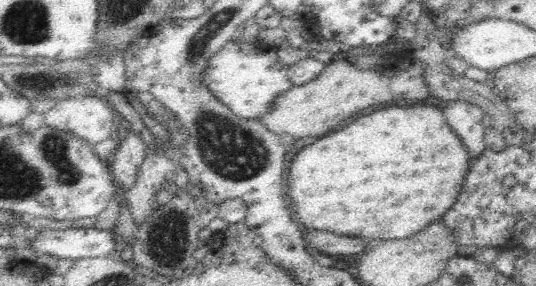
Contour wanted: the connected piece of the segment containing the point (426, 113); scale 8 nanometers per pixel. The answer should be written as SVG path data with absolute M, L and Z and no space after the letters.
M422 103L411 105L411 107L399 107L397 105L384 107L385 109L377 109L377 111L369 113L369 115L359 117L357 121L353 121L351 125L347 125L341 131L335 131L335 133L329 133L329 135L317 139L315 143L307 145L305 149L301 149L297 153L297 157L293 159L291 169L289 169L289 191L287 191L286 201L291 203L291 207L289 208L295 211L295 217L297 217L299 223L303 223L303 225L307 225L311 229L331 231L331 233L337 233L337 235L363 237L363 239L385 239L385 241L387 239L405 239L405 237L415 235L419 229L425 229L427 225L431 225L439 215L443 215L457 201L457 197L459 197L457 193L459 193L459 189L461 189L461 185L465 181L465 175L467 175L470 169L470 156L465 145L461 142L461 138L459 138L453 131L453 128L447 123L443 110L431 105L423 105Z

